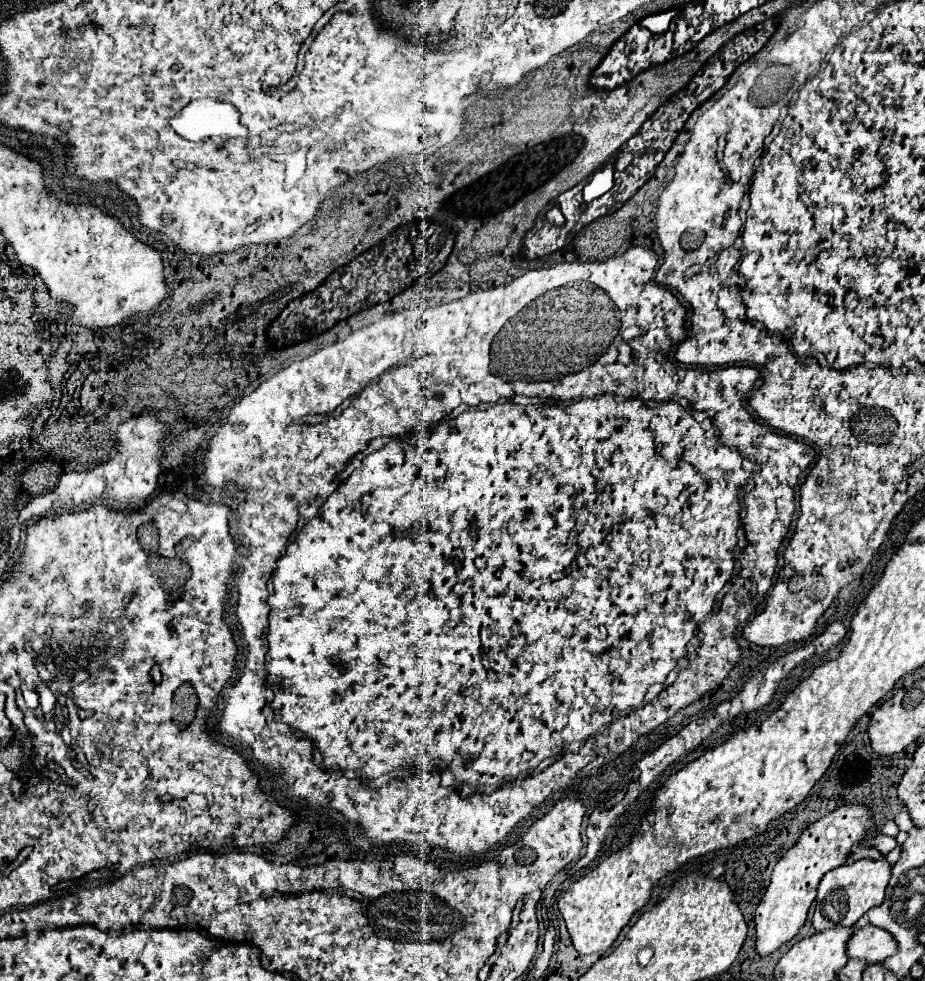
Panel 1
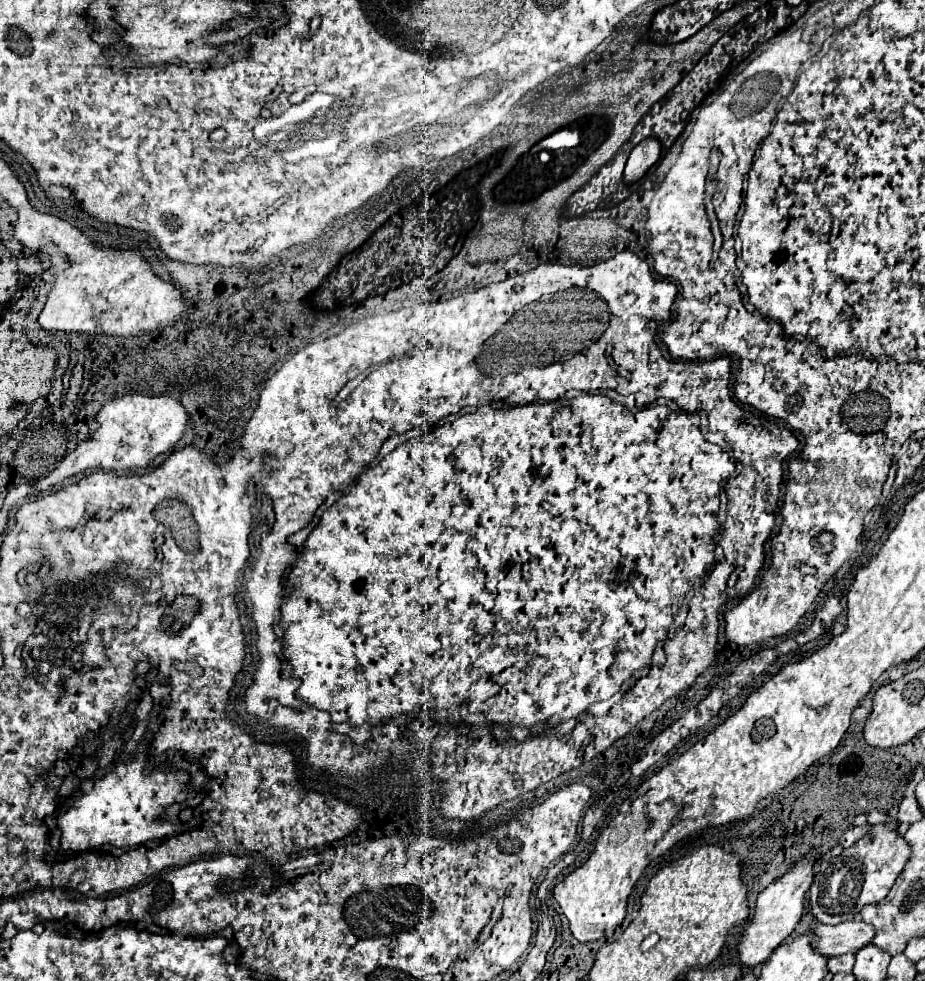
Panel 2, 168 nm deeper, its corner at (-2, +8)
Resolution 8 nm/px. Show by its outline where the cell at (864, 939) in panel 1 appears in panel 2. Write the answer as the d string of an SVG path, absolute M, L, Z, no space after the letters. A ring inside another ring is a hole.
M851 920L851 922L843 922L843 924L837 924L837 926L825 926L825 924L815 924L809 934L813 936L811 938L811 946L821 954L821 956L841 956L845 952L855 952L867 944L871 944L871 938L873 938L873 928L871 924L865 924L863 920Z

